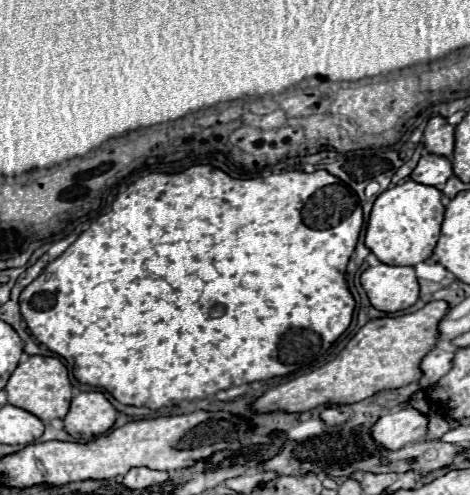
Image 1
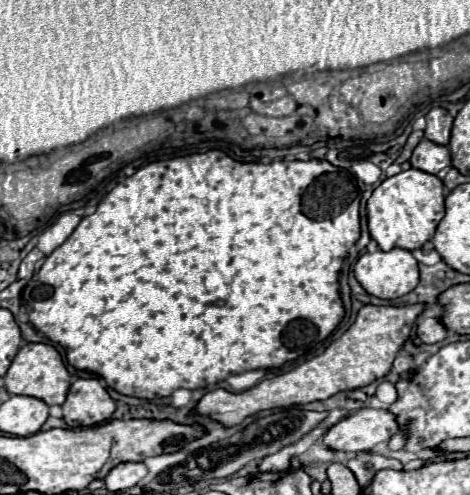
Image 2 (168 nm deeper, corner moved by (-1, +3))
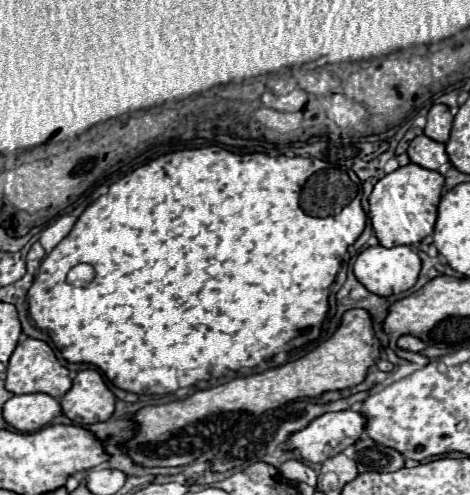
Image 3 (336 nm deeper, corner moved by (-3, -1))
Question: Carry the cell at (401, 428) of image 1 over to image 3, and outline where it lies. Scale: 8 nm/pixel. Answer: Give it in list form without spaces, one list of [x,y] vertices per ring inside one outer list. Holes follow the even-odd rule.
[[[346,409],[338,413],[326,413],[314,419],[306,429],[290,435],[288,445],[292,451],[300,451],[300,457],[310,463],[324,463],[328,457],[342,453],[348,447],[354,447],[360,441],[360,435],[364,435],[364,417],[360,417],[360,411]]]

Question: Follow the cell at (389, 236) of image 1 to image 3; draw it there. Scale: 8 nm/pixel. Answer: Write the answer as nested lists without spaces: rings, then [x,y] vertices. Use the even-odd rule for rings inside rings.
[[[408,163],[406,167],[400,167],[394,173],[384,175],[374,185],[374,191],[368,199],[370,221],[380,245],[382,247],[416,245],[424,237],[432,235],[438,217],[438,203],[442,197],[442,189],[444,177],[438,171],[430,171],[414,163]]]

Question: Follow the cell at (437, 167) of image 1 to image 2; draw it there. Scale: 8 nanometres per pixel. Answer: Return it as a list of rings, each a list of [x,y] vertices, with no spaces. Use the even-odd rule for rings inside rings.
[[[422,139],[412,151],[410,165],[420,171],[436,175],[440,169],[450,167],[450,151],[446,145],[438,145],[428,139]]]

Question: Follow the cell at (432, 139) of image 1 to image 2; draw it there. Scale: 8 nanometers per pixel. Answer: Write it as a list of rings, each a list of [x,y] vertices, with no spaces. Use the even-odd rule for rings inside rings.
[[[434,107],[434,109],[428,111],[426,121],[428,121],[428,125],[426,125],[426,129],[424,129],[424,137],[426,137],[428,141],[438,143],[438,145],[448,145],[454,117],[452,117],[446,109]]]

